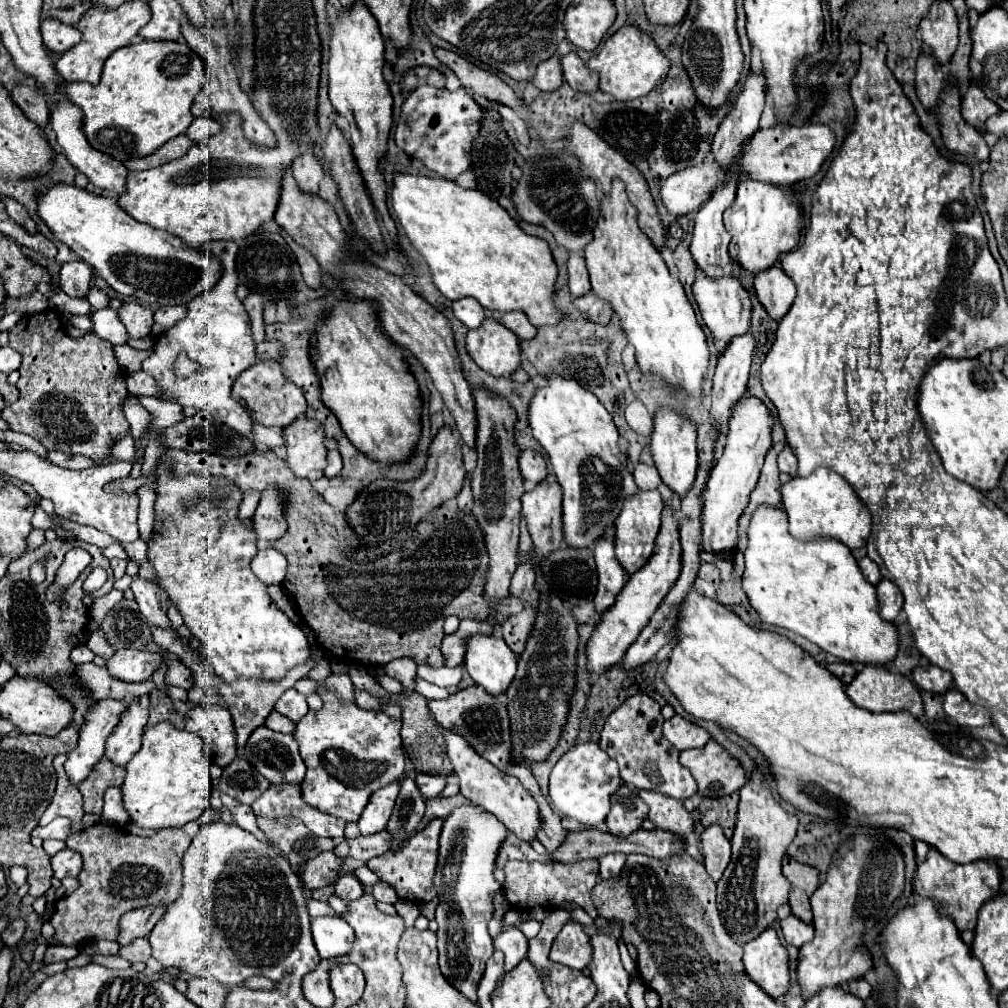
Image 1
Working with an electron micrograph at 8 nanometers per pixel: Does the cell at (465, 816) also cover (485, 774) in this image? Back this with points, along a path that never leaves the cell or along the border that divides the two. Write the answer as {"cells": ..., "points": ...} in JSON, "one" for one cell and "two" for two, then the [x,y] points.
{"cells":"two","points":[[474,806],[481,807],[488,813],[491,813],[500,823],[503,823],[503,826],[506,826],[509,832]]}

